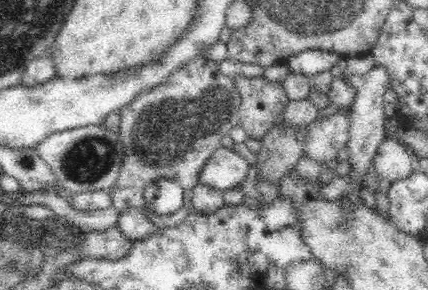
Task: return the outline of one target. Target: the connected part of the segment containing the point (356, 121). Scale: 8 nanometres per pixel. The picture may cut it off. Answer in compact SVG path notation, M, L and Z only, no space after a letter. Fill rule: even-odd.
M374 66L364 76L346 74L349 85L356 88L357 94L354 98L352 107L349 109L349 118L347 121L347 128L349 128L349 135L344 145L349 149L349 165L351 171L347 175L349 180L349 189L339 195L339 206L343 212L352 212L357 206L365 206L369 204L369 193L365 187L365 178L372 166L372 161L379 144L386 138L384 132L384 121L387 119L385 112L383 112L383 91L387 89L389 83L389 74L385 68Z

